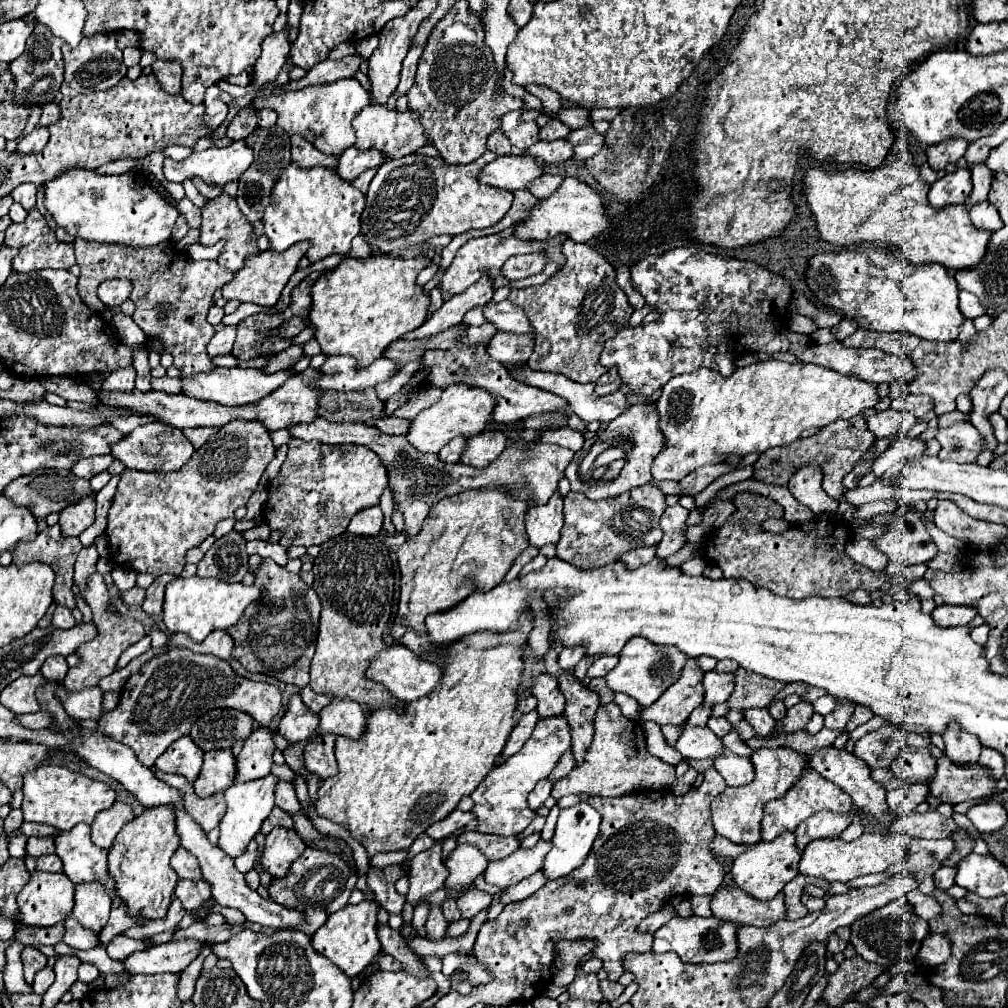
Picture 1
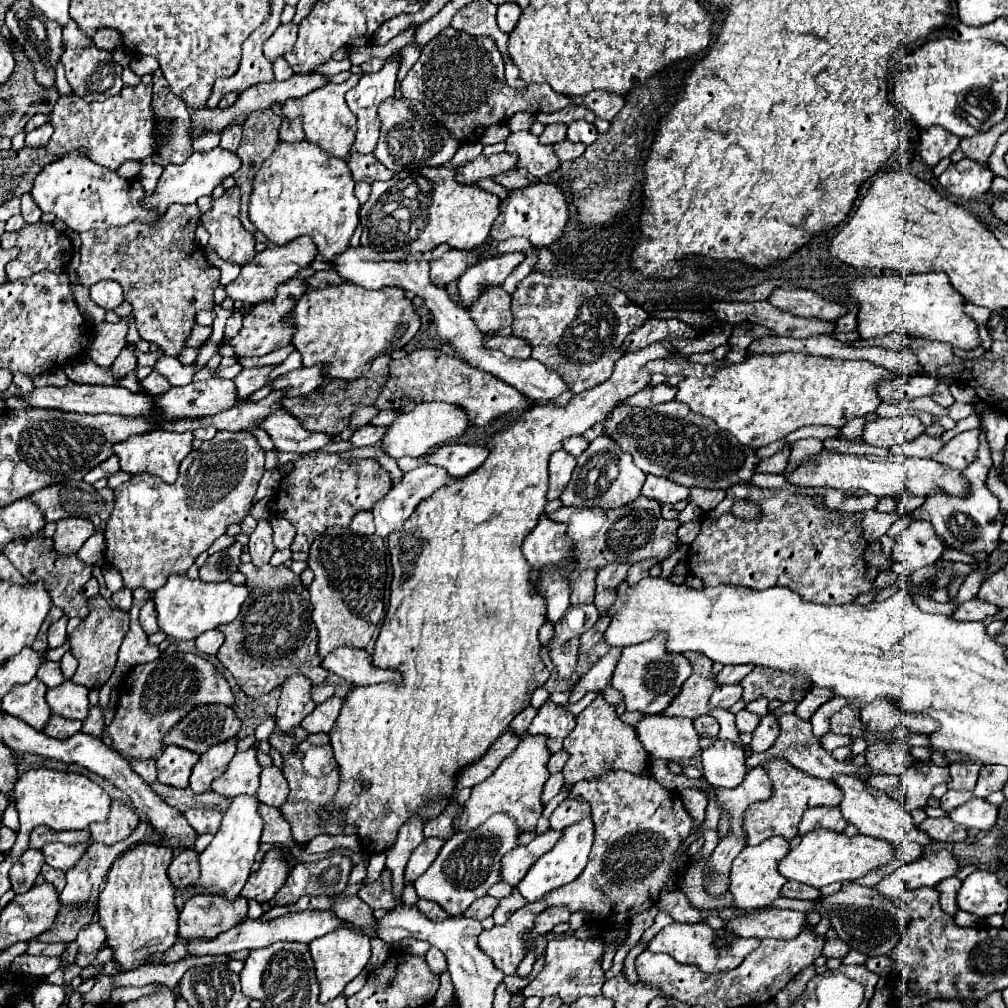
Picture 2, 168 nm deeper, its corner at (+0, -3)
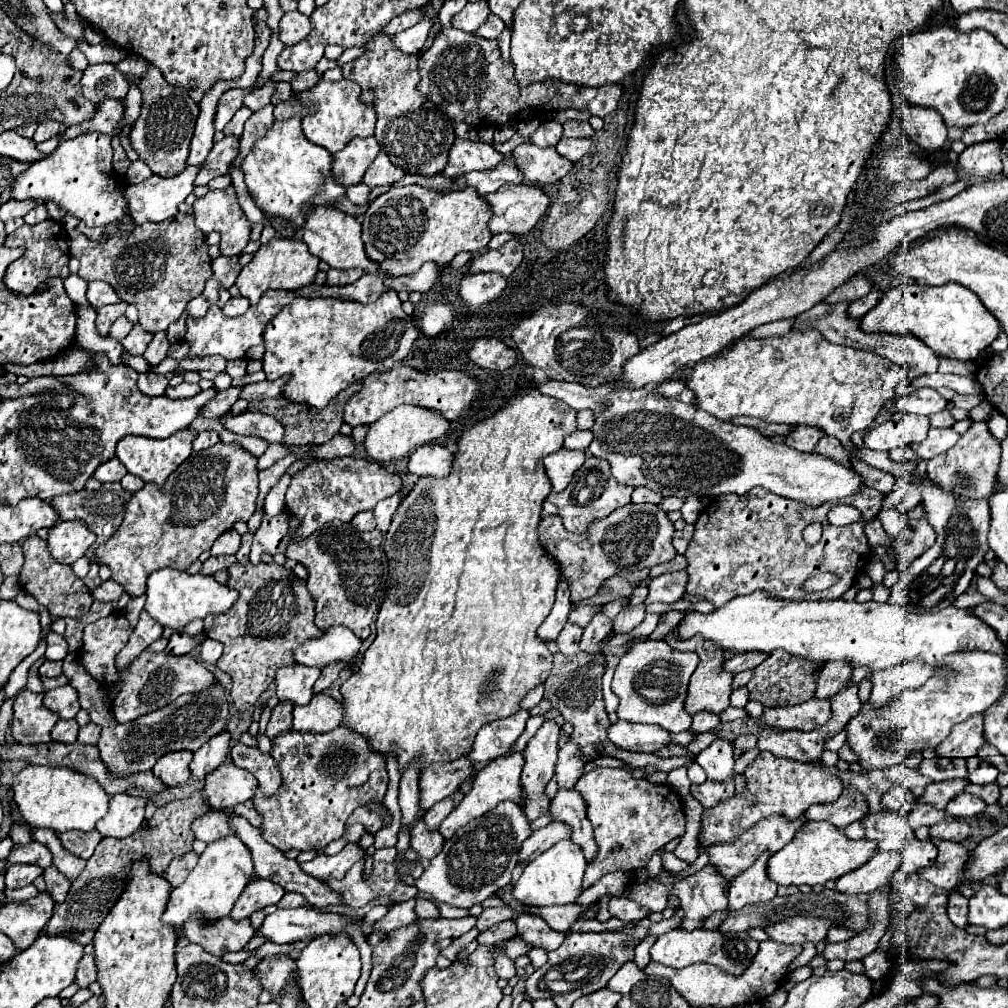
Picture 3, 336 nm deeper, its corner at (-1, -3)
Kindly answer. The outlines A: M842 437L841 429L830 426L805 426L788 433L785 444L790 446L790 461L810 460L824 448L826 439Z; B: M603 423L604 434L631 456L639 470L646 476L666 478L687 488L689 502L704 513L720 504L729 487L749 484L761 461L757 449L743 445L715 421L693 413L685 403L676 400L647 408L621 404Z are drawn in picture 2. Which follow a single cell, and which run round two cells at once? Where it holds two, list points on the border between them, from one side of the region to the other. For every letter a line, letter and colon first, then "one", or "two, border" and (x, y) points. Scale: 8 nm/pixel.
A: two, border (822, 442), (818, 438), (805, 437), (795, 440), (789, 445)
B: two, border (688, 489), (690, 487), (703, 487), (724, 490)

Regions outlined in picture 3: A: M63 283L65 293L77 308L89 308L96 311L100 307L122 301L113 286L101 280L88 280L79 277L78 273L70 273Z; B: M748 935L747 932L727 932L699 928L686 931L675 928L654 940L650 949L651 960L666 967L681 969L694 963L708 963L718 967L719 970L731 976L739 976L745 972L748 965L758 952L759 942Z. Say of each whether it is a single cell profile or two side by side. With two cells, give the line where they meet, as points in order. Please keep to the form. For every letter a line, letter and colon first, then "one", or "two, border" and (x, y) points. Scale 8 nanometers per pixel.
A: two, border (89, 280), (85, 297), (96, 308)
B: one

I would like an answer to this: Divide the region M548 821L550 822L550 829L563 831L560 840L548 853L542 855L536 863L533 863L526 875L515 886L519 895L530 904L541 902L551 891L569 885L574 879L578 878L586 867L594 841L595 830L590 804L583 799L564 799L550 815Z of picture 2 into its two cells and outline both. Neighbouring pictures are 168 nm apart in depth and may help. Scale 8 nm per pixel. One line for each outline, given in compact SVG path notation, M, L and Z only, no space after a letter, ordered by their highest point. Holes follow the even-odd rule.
M567 798L556 807L548 821L550 829L563 831L588 816L591 816L591 808L587 801L580 798Z
M591 816L585 817L581 822L564 829L555 847L542 855L536 863L533 863L526 875L517 883L515 889L518 889L519 895L530 904L541 902L551 891L572 883L586 867L594 835L594 822L592 822Z

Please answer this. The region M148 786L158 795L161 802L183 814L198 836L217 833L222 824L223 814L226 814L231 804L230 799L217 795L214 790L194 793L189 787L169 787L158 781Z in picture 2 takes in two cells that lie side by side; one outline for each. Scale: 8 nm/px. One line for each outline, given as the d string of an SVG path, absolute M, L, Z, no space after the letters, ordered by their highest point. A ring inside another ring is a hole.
M158 781L148 786L155 795L158 795L161 802L174 807L181 814L185 814L186 810L217 810L226 814L231 804L230 799L217 795L214 790L194 793L189 787L184 789L169 787Z
M186 810L183 816L198 836L205 833L214 835L220 829L223 820L223 813L217 810Z

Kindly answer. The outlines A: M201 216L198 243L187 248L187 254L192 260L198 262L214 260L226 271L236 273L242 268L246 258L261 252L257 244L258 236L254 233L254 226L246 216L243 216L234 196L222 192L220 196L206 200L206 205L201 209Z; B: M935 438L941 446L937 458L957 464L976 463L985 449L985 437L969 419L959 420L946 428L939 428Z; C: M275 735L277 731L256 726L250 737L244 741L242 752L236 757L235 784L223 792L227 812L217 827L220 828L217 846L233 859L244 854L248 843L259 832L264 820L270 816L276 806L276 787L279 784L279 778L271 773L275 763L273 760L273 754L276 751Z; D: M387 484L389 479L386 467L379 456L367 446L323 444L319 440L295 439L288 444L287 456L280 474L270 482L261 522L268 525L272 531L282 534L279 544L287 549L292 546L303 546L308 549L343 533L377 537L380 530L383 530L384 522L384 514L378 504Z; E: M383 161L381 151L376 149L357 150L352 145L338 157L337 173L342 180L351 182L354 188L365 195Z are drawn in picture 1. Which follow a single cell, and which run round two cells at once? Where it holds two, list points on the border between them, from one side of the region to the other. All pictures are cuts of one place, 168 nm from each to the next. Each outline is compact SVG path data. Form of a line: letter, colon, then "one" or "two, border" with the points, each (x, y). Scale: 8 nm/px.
A: two, border (197, 243), (212, 245), (220, 239), (223, 242), (223, 246), (215, 258), (216, 260)
B: one
C: two, border (270, 773), (255, 779), (247, 779), (235, 783)
D: two, border (377, 505), (371, 505), (358, 511), (347, 523), (344, 529), (345, 532)
E: two, border (378, 166), (376, 165), (362, 171), (352, 182)

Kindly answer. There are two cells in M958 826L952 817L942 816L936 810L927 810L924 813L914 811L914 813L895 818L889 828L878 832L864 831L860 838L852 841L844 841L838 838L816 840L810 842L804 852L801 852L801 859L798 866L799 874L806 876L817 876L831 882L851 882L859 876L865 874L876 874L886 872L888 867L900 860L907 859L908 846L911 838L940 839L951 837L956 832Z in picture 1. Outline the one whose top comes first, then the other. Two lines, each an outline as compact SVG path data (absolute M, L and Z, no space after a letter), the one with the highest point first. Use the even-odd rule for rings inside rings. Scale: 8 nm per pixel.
M927 810L924 813L914 813L895 818L885 832L898 835L908 835L911 838L940 839L951 837L958 826L952 817L942 816L936 810Z
M880 829L864 831L860 838L852 841L844 841L838 838L816 840L810 842L804 852L801 852L801 859L798 866L799 874L806 876L817 876L831 882L851 882L865 874L876 874L886 872L888 867L900 860L907 859L908 846L911 837L908 835L892 834Z

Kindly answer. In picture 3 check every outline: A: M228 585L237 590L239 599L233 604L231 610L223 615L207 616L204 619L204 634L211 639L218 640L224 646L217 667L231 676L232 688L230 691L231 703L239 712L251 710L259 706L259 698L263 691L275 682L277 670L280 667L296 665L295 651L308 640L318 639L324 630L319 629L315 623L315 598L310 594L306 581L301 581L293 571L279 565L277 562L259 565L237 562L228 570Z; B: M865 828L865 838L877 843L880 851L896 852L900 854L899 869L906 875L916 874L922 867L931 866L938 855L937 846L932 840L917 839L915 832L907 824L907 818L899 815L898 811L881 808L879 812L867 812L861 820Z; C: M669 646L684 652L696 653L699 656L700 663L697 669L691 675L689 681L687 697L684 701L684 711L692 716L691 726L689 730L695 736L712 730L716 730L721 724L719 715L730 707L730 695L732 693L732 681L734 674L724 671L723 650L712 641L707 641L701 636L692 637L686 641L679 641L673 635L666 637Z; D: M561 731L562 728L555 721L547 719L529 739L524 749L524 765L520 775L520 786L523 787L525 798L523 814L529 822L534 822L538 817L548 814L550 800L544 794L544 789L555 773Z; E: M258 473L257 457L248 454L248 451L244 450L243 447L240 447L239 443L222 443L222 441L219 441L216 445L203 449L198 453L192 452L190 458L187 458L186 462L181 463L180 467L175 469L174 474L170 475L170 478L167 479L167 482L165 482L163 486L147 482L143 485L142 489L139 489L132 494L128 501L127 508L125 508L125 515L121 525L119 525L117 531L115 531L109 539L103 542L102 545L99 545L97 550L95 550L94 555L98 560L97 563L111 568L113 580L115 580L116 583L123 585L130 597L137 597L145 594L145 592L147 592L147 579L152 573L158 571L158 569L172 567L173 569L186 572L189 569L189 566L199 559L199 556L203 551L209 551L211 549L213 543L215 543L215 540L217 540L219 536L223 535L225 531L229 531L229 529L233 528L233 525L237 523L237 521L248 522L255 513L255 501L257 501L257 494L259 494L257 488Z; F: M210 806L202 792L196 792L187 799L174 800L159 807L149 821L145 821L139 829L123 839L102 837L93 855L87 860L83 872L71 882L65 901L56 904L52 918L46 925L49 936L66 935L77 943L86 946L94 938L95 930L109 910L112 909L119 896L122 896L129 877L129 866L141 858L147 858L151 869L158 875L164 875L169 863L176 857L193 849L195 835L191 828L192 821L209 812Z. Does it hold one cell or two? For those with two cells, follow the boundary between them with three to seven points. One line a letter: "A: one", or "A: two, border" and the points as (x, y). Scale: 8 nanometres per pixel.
A: one
B: one
C: two, border (718, 715), (707, 710), (700, 710), (692, 716)
D: one
E: one
F: one

